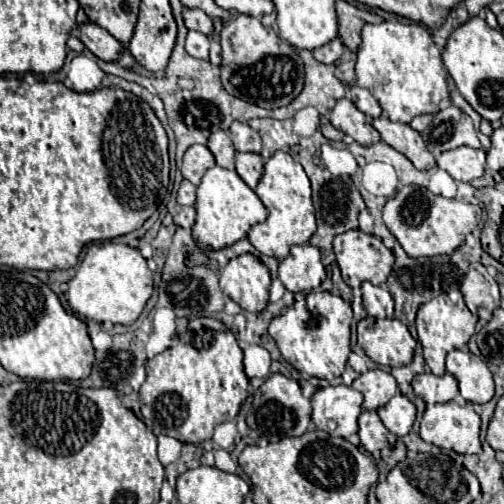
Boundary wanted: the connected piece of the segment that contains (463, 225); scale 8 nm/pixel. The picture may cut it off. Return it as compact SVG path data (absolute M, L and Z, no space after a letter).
M405 185L385 203L383 221L409 257L451 255L463 243L463 237L475 231L475 227L481 223L481 209L461 199L433 195L429 189L419 185Z

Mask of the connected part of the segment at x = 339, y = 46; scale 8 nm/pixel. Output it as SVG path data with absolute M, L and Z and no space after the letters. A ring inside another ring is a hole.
M335 37L331 43L315 49L313 55L315 55L315 59L319 59L321 63L337 63L337 61L341 59L343 51L345 51L345 45L341 43L339 37Z

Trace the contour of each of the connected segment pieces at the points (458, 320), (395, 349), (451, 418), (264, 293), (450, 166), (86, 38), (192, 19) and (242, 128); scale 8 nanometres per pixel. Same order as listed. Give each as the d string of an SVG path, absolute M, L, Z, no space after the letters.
M449 291L449 293L437 295L435 299L431 299L429 303L423 303L423 307L419 307L419 311L417 311L417 335L419 335L419 341L423 345L425 363L429 365L431 373L435 373L435 375L445 373L447 353L453 349L467 347L467 341L475 331L475 323L477 323L477 317L467 309L463 295L459 291Z
M395 317L361 319L357 324L357 342L365 355L381 367L411 363L417 345L407 325Z
M455 401L443 405L429 405L421 419L421 439L441 447L443 451L455 451L459 454L480 454L482 445L479 439L481 419L471 405L459 405Z
M239 255L221 269L221 291L241 309L261 313L269 303L269 269L255 255Z
M457 147L445 151L437 157L437 167L445 169L453 179L469 183L483 175L485 171L485 153L481 149Z
M89 21L89 23L81 23L77 31L79 31L79 39L83 41L83 45L99 59L111 61L121 55L121 43L103 27Z
M183 7L183 21L185 21L187 29L195 29L195 31L201 31L205 35L209 35L213 31L213 21L201 9Z
M235 121L231 125L231 141L237 151L243 153L259 153L261 151L261 139L255 129L251 129L247 123Z

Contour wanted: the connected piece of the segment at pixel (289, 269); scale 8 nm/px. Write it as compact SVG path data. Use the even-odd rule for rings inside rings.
M293 245L289 257L279 261L279 279L291 293L309 293L317 289L325 279L319 249L311 245Z

